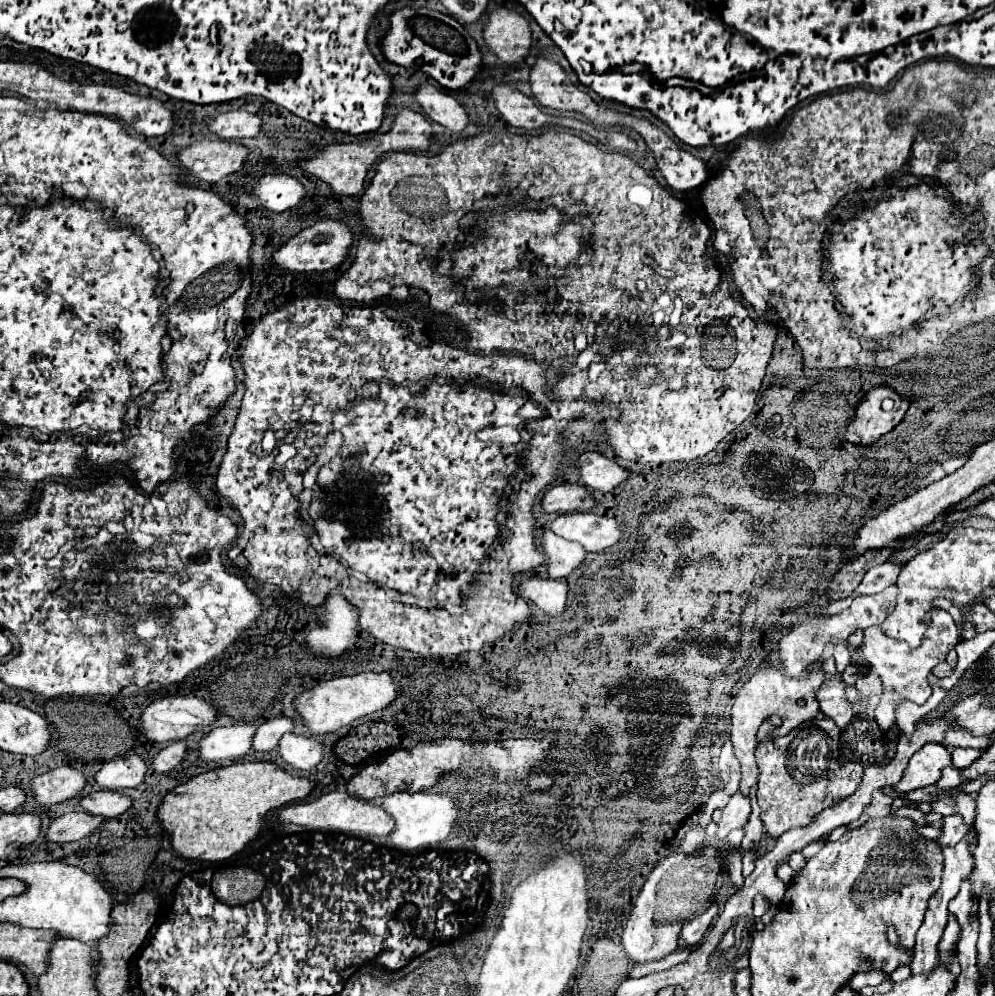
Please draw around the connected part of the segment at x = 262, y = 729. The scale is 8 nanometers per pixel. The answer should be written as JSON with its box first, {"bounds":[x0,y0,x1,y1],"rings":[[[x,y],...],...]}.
{"bounds":[251,717,293,751],"rings":[[[275,717],[265,721],[263,725],[257,727],[253,739],[251,739],[251,747],[253,751],[271,751],[277,747],[279,737],[283,737],[285,733],[291,733],[293,729],[293,719],[289,717]]]}

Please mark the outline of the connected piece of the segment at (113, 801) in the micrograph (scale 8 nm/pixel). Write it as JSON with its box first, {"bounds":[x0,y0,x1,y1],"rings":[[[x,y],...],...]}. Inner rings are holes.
{"bounds":[79,791,131,817],"rings":[[[93,791],[79,799],[83,811],[101,817],[117,817],[131,807],[131,799],[117,791]]]}

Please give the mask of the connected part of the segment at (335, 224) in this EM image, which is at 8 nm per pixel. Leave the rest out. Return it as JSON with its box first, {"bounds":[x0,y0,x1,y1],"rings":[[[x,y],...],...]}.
{"bounds":[273,221,353,271],"rings":[[[339,221],[315,223],[313,227],[299,231],[295,237],[291,237],[291,241],[273,251],[273,263],[287,271],[329,271],[343,263],[351,241],[353,233]]]}

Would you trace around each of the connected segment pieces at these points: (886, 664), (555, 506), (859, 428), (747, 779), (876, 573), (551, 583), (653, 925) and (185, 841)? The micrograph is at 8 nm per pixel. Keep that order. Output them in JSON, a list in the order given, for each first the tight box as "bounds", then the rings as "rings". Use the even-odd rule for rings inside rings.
[{"bounds":[859,607,959,731],"rings":[[[939,607],[933,609],[931,625],[929,625],[929,629],[923,637],[923,643],[917,649],[911,649],[903,641],[897,641],[897,639],[885,635],[879,625],[873,625],[873,627],[865,629],[863,645],[859,649],[861,649],[863,657],[867,659],[867,667],[873,673],[877,673],[881,683],[883,683],[884,693],[874,712],[874,719],[883,731],[889,731],[896,725],[895,708],[902,699],[909,699],[909,701],[915,701],[917,705],[923,705],[931,697],[933,689],[927,683],[927,675],[939,661],[943,661],[947,657],[949,649],[953,649],[957,645],[957,641],[959,641],[959,637],[957,637],[953,617],[945,609],[939,609]]]},{"bounds":[541,483,595,513],"rings":[[[561,483],[551,487],[543,499],[541,509],[545,513],[567,513],[567,511],[589,511],[595,505],[591,493],[579,483]]]},{"bounds":[847,385,911,445],"rings":[[[889,385],[871,389],[859,403],[855,417],[847,427],[847,441],[861,445],[877,441],[903,419],[903,413],[909,409],[909,405],[911,397],[899,395]]]},{"bounds":[731,667,823,793],"rings":[[[769,667],[763,671],[757,671],[737,693],[735,697],[735,705],[731,711],[731,741],[733,741],[733,749],[735,749],[735,757],[741,763],[741,793],[749,793],[753,785],[757,785],[759,781],[759,767],[755,763],[753,751],[755,751],[755,733],[759,729],[759,725],[769,717],[769,715],[779,715],[783,719],[779,735],[787,735],[791,729],[795,729],[797,725],[815,719],[817,711],[819,711],[819,703],[815,699],[817,689],[823,683],[823,671],[815,669],[809,677],[787,677],[783,675],[779,669]],[[799,701],[805,701],[805,705],[799,705]]]},{"bounds":[853,563,903,597],"rings":[[[883,563],[883,565],[877,565],[877,567],[869,569],[865,573],[861,585],[853,591],[853,597],[857,597],[857,595],[873,595],[873,593],[883,591],[889,585],[895,585],[901,567],[903,565],[897,565],[897,563]]]},{"bounds":[519,575,567,613],"rings":[[[537,575],[525,577],[519,583],[519,595],[535,603],[545,613],[561,613],[567,601],[567,583],[563,579],[543,579]]]},{"bounds":[621,847,721,963],"rings":[[[711,847],[705,849],[709,851],[695,855],[671,855],[657,863],[653,873],[649,873],[621,935],[621,945],[631,961],[647,963],[673,953],[677,949],[677,937],[683,923],[699,915],[713,899],[721,861]]]},{"bounds":[157,763,313,861],"rings":[[[233,763],[229,767],[191,777],[187,783],[181,783],[173,791],[169,791],[157,809],[157,821],[169,835],[171,847],[179,857],[197,861],[227,861],[259,835],[265,813],[307,797],[311,789],[313,783],[309,779],[293,777],[273,763]]]}]

